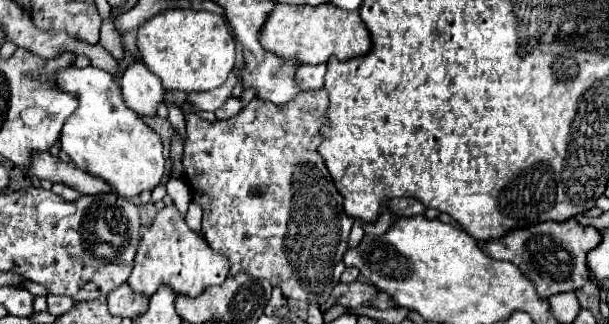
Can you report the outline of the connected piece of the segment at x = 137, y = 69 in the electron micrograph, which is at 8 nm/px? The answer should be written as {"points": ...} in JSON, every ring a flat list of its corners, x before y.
{"points":[[142,61,128,65,120,79,120,87,128,109,138,113,142,119,156,117,158,105,164,97,164,87,162,81,154,73,150,73]]}

